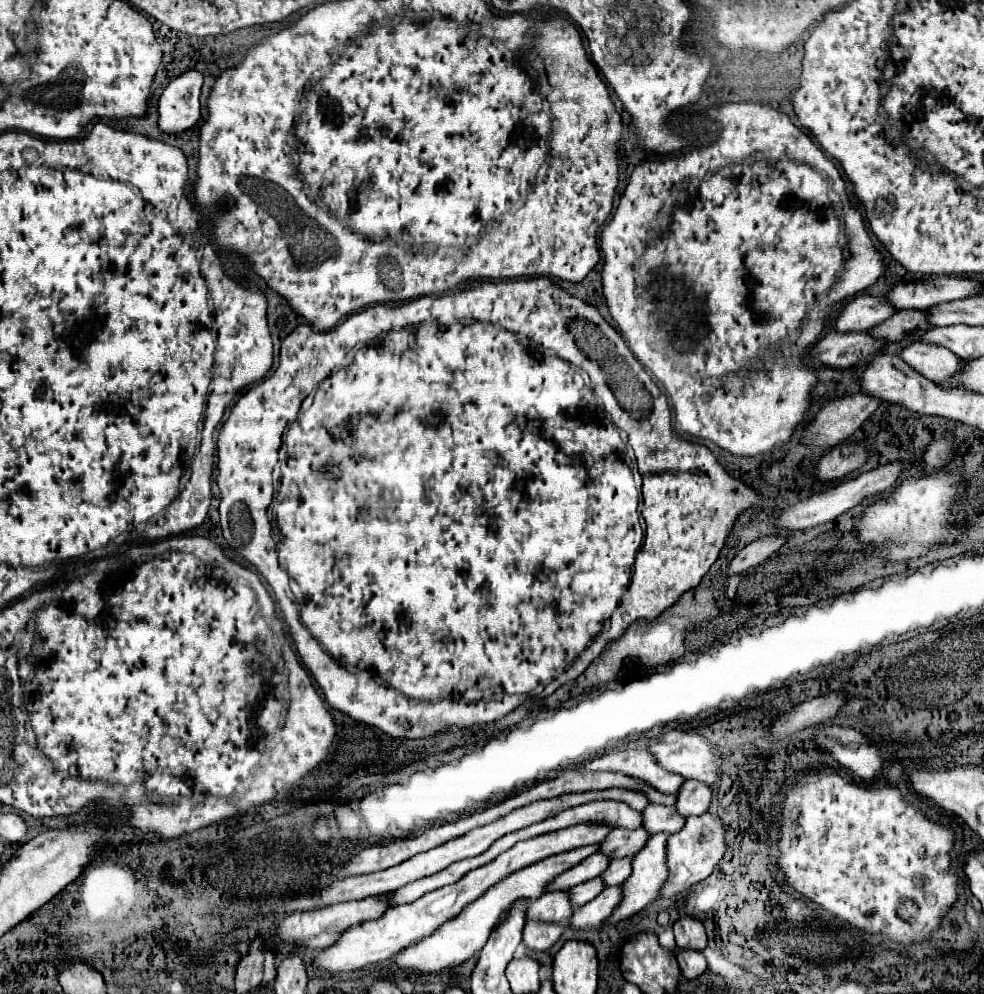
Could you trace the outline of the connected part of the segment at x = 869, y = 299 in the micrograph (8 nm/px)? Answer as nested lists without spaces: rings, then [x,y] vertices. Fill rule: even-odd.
[[[856,296],[850,300],[844,310],[840,312],[840,318],[836,320],[836,330],[840,332],[862,332],[872,330],[874,326],[888,320],[894,312],[898,312],[888,298],[876,298],[876,296]]]

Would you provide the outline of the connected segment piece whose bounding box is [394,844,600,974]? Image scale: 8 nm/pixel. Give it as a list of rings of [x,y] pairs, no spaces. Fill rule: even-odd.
[[[590,844],[590,846],[582,846],[582,848],[574,848],[570,852],[562,852],[562,854],[554,854],[546,860],[540,860],[532,866],[526,866],[518,872],[514,872],[512,876],[508,876],[506,880],[498,882],[496,886],[492,886],[484,896],[480,896],[476,902],[472,902],[470,906],[466,906],[454,920],[448,920],[446,924],[442,924],[432,936],[420,940],[418,944],[406,948],[404,952],[400,952],[398,956],[394,956],[394,962],[398,966],[402,966],[404,970],[416,970],[416,972],[440,972],[444,968],[452,968],[472,956],[476,956],[484,946],[486,940],[490,938],[496,922],[500,920],[500,914],[518,898],[530,898],[530,900],[538,900],[538,896],[548,892],[548,886],[552,884],[552,880],[556,876],[560,876],[562,872],[570,870],[572,866],[576,866],[578,862],[582,862],[584,858],[588,858],[590,854],[598,852],[600,844]]]

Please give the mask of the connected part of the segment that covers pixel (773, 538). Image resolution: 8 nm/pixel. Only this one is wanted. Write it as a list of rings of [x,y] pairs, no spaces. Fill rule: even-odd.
[[[770,534],[766,538],[754,540],[752,544],[748,544],[744,550],[740,550],[736,554],[736,558],[730,562],[730,572],[740,574],[740,572],[746,572],[746,570],[758,566],[772,552],[780,550],[784,544],[786,544],[786,536],[782,536],[782,534]]]

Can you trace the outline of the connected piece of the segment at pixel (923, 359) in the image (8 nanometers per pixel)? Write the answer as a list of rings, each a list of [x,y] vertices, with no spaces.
[[[916,342],[904,348],[900,358],[916,372],[938,384],[942,384],[942,380],[950,380],[950,376],[954,376],[954,372],[962,368],[962,358],[954,356],[954,352],[942,348],[940,344]]]

